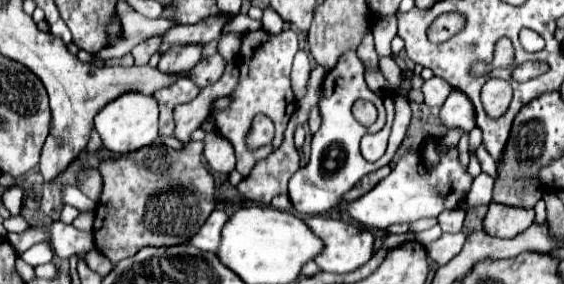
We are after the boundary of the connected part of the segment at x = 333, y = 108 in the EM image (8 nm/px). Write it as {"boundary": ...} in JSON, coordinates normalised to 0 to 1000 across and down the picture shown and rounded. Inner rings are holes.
{"boundary":[[[615,183],[608,204],[601,204],[601,232],[590,239],[590,254],[583,254],[576,268],[573,289],[573,345],[566,359],[566,394],[573,415],[569,451],[559,465],[555,500],[551,500],[551,556],[548,570],[523,606],[523,620],[512,634],[512,697],[516,718],[527,746],[544,754],[544,761],[559,761],[559,754],[580,754],[587,739],[594,739],[605,711],[608,690],[654,606],[686,585],[693,570],[693,556],[700,549],[704,521],[711,514],[715,486],[718,486],[718,458],[729,430],[729,377],[722,324],[713,313],[699,320],[700,352],[700,430],[697,430],[697,458],[693,458],[693,493],[690,493],[690,521],[683,535],[683,549],[661,577],[654,577],[651,563],[644,563],[644,549],[637,542],[637,493],[644,486],[647,465],[668,465],[683,444],[683,380],[679,380],[679,345],[665,324],[658,324],[644,282],[644,225],[637,218],[637,204],[629,197],[629,183]],[[640,345],[640,352],[654,352],[665,366],[668,380],[668,423],[661,444],[644,444],[637,437],[626,401],[622,401],[622,366]]]}

